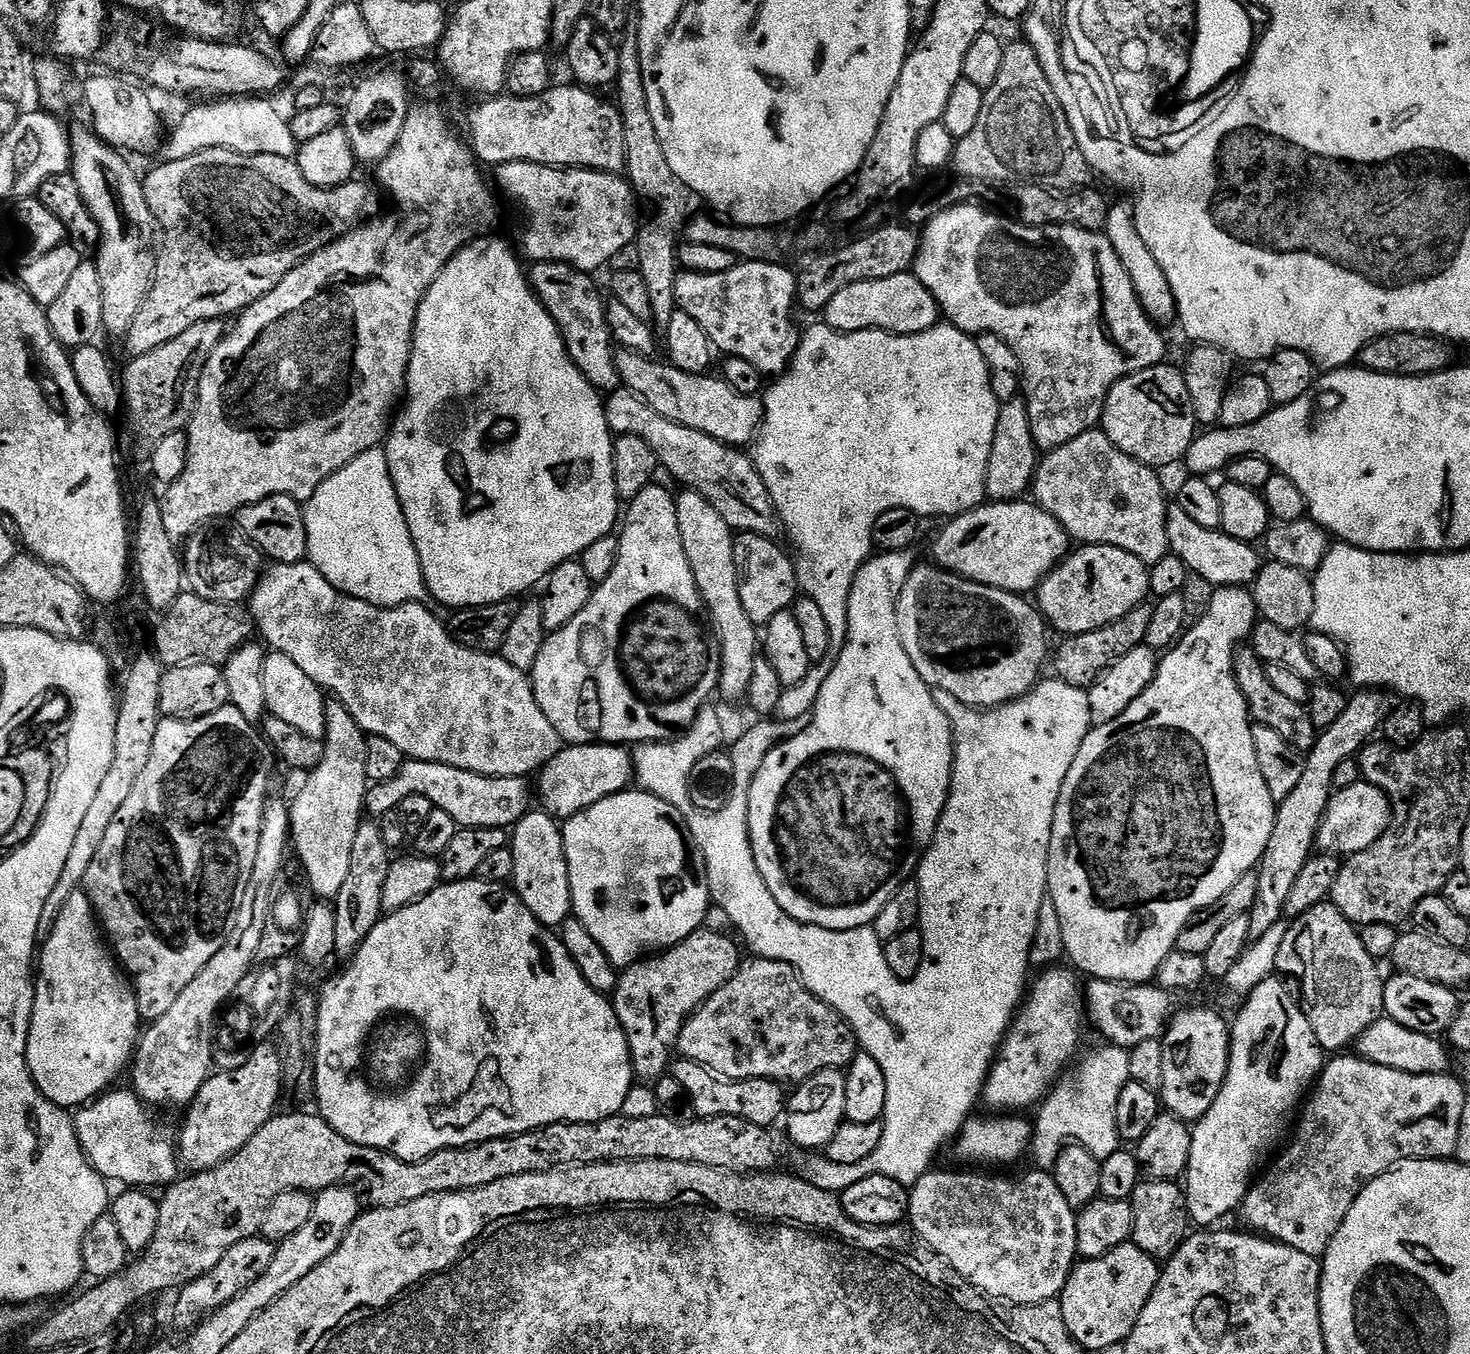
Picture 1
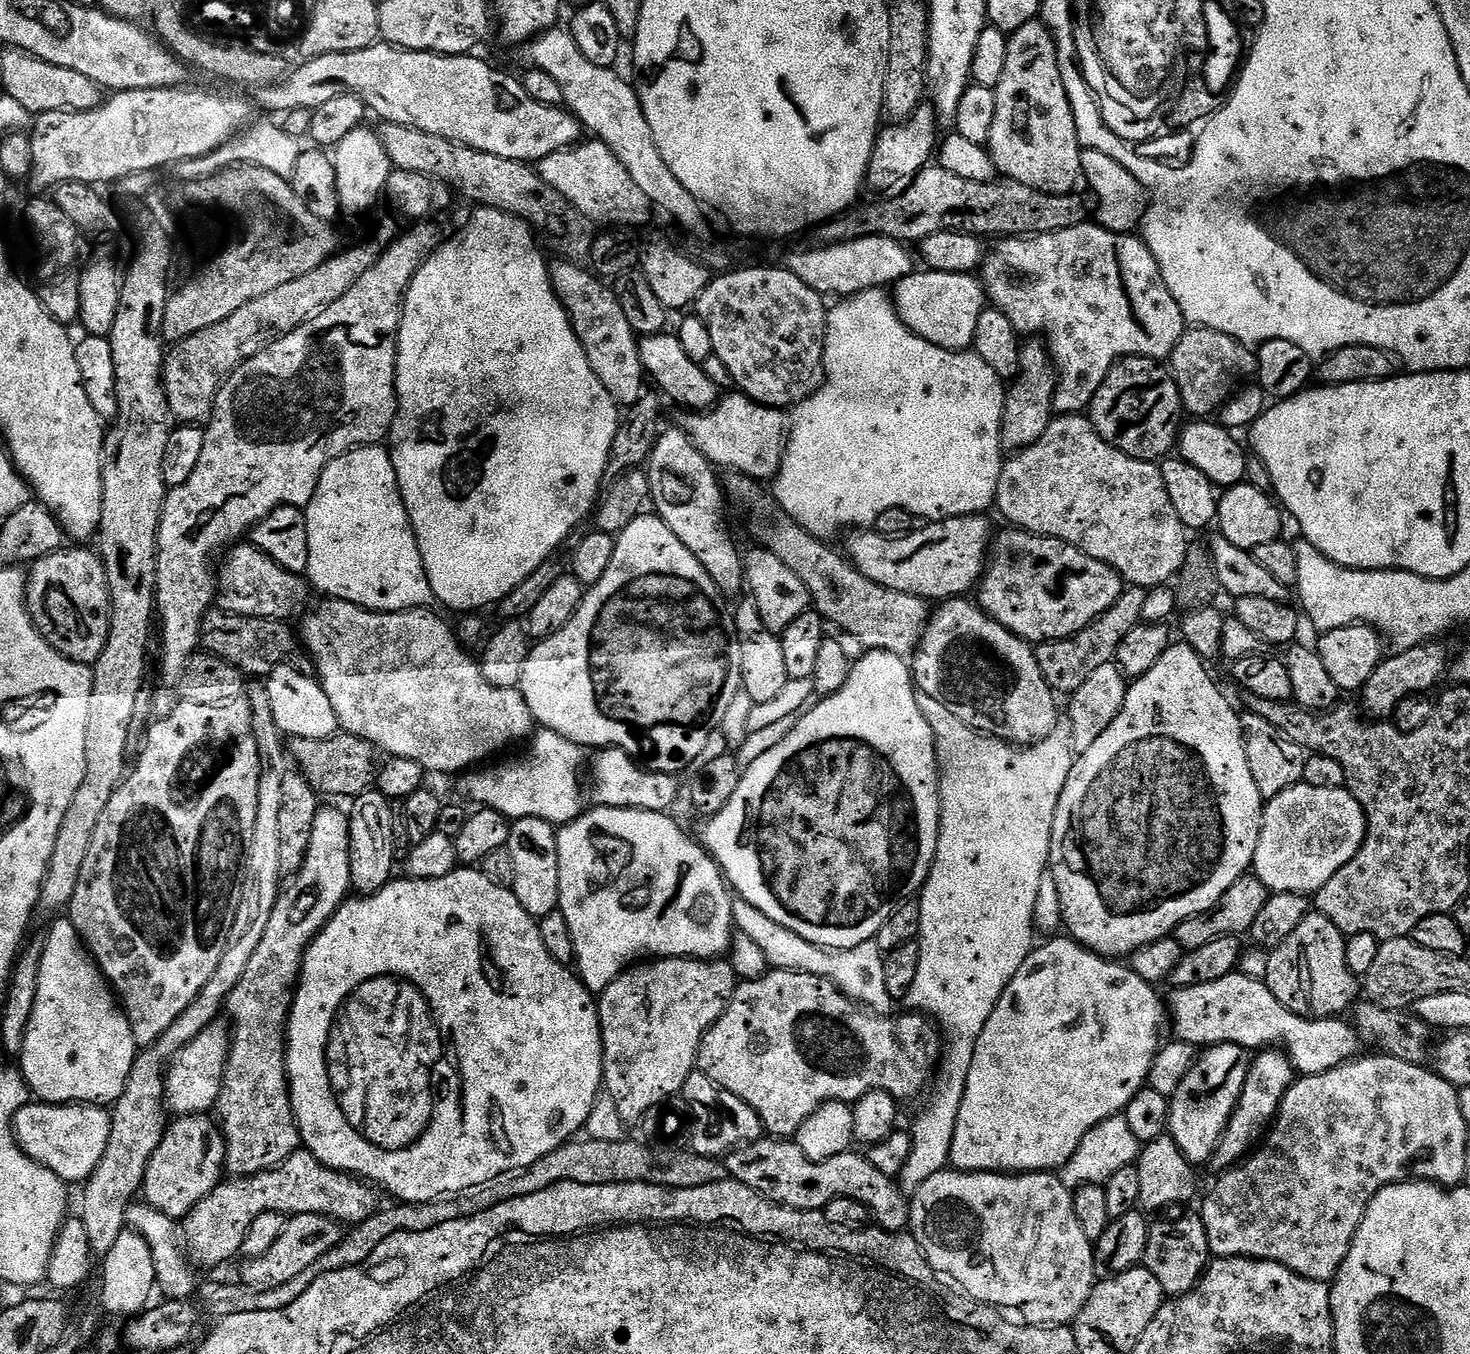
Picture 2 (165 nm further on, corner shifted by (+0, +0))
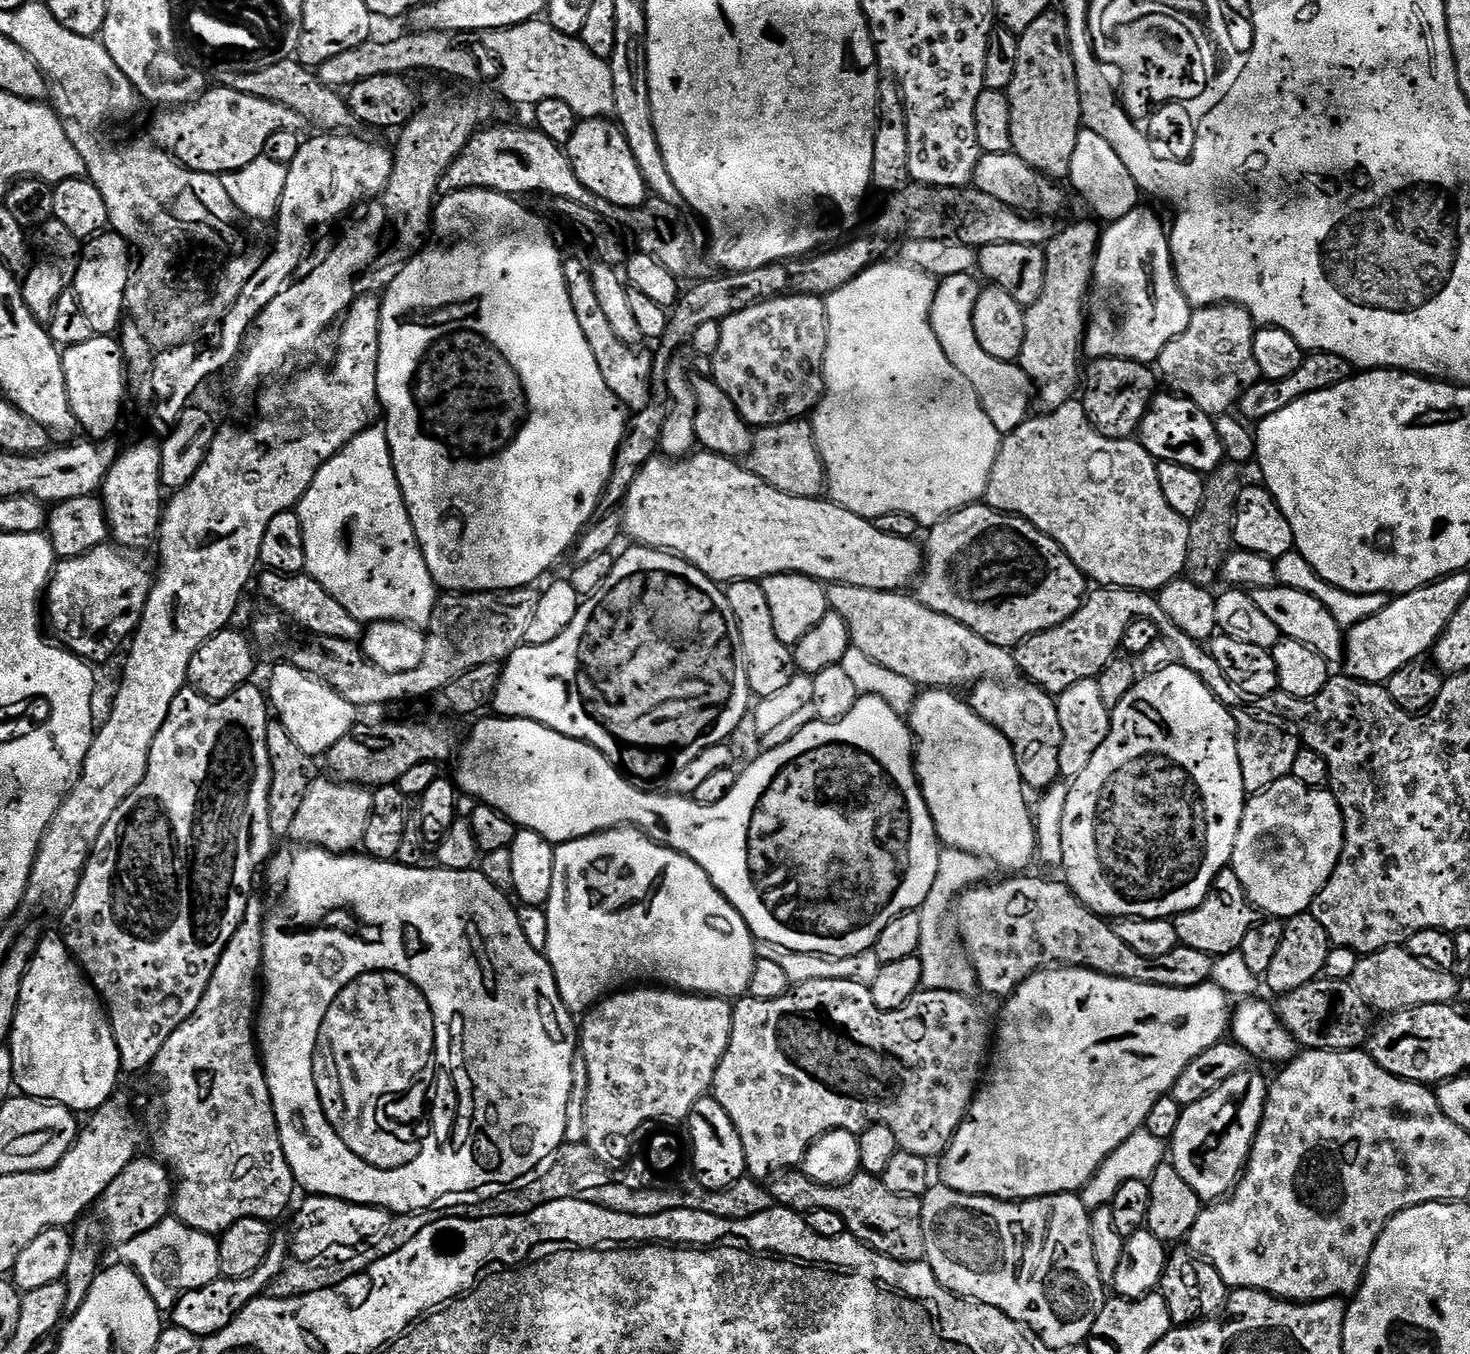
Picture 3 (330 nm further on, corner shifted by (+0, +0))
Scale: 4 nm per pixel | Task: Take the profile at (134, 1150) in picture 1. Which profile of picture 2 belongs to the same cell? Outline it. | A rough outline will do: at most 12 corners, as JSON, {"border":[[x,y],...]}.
{"border":[[30,1102],[12,1131],[20,1151],[69,1186],[94,1174],[112,1113]]}

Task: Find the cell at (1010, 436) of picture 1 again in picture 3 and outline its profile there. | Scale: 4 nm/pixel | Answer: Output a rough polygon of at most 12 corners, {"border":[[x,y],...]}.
{"border":[[1102,228],[1059,229],[1024,309],[1019,366],[1044,412],[1082,384]]}

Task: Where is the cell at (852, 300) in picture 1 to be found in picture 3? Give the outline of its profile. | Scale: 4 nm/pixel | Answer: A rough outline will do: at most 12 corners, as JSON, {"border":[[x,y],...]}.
{"border":[[939,281],[932,325],[946,358],[1007,434],[1034,408],[1019,363],[993,358],[974,334],[981,281]]}

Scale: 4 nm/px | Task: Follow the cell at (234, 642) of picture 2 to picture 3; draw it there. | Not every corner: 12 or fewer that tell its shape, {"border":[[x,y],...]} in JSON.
{"border":[[540,592],[439,597],[414,670],[317,636],[290,663],[357,710],[435,697],[524,644]]}

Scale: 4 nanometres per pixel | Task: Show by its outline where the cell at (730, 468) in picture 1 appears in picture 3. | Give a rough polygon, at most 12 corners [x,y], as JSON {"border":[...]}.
{"border":[[830,584],[855,651],[917,686],[1017,675],[915,595]]}

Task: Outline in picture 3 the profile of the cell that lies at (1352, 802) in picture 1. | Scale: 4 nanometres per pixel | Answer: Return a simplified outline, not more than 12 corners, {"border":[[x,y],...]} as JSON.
{"border":[[1331,791],[1247,797],[1231,867],[1268,918],[1305,915],[1344,845]]}

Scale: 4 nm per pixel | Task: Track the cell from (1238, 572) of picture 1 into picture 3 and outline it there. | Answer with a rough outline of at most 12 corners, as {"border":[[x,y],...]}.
{"border":[[1251,589],[1283,639],[1343,665],[1345,629],[1318,598]]}

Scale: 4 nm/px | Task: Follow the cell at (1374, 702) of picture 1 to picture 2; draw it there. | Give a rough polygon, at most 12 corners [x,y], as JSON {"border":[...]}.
{"border":[[1422,642],[1381,660],[1363,711],[1390,718],[1398,702],[1431,693],[1450,656]]}

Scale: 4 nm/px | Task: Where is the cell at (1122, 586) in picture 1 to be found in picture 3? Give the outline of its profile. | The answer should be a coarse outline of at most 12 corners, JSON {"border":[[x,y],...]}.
{"border":[[987,502],[931,525],[916,599],[1012,650],[1090,591]]}

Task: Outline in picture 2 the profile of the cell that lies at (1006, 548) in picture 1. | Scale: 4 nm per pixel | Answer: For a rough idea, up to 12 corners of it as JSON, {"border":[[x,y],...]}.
{"border":[[987,515],[906,536],[860,530],[847,559],[870,582],[943,602],[979,585]]}

